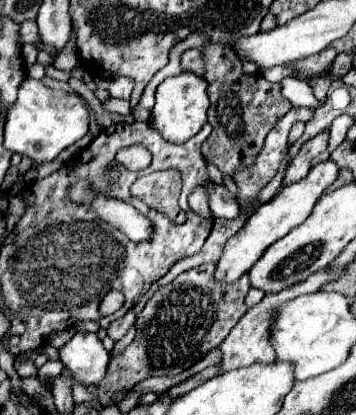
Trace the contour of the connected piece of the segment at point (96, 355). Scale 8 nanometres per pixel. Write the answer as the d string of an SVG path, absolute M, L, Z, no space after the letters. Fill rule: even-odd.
M77 332L67 344L59 348L59 358L75 380L85 386L99 384L109 364L109 352L97 334Z

